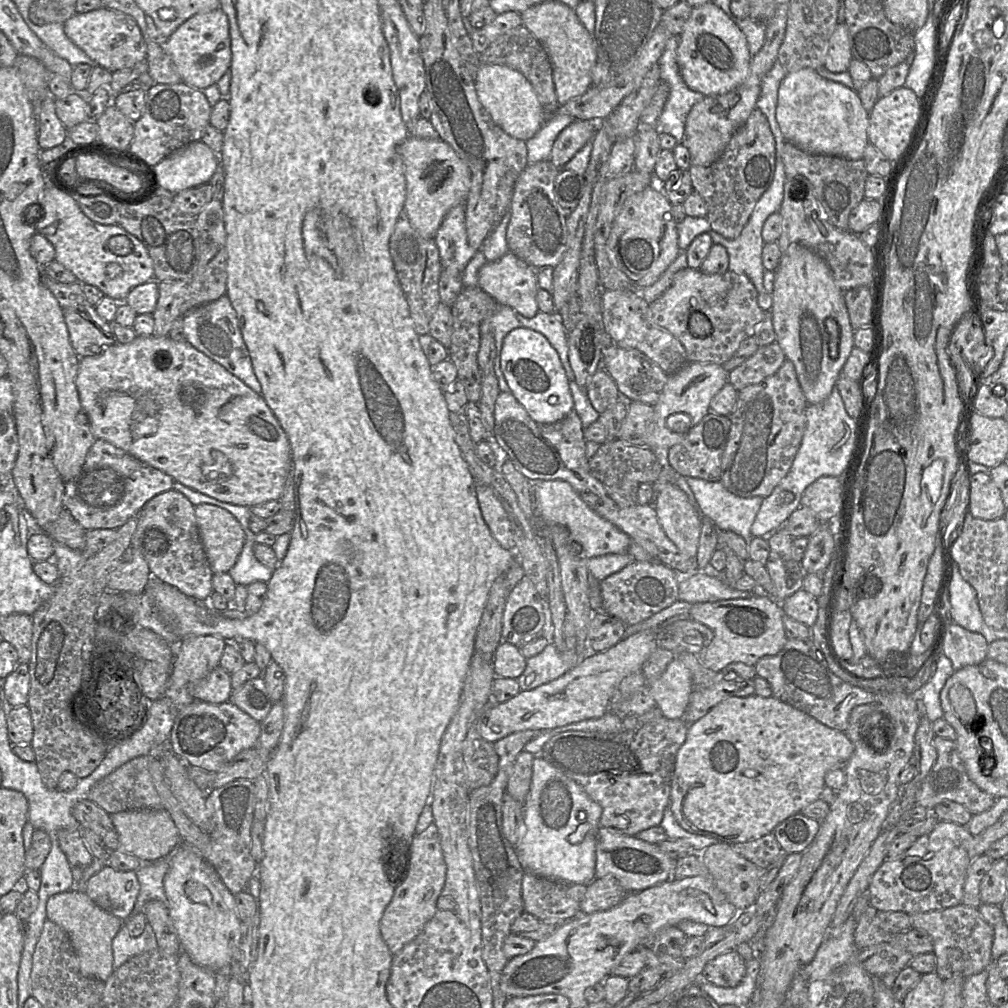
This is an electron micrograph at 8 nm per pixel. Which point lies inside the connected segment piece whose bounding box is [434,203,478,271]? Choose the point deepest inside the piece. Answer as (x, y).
(451, 239)

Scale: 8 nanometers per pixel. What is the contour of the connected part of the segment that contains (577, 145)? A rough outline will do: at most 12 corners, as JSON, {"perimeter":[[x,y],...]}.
{"perimeter":[[574,119],[553,143],[558,168],[592,141],[594,121]]}

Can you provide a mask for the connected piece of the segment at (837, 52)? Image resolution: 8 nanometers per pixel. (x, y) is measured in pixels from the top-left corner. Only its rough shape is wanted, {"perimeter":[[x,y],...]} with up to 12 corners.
{"perimeter":[[847,25],[829,38],[823,67],[846,72],[852,58]]}

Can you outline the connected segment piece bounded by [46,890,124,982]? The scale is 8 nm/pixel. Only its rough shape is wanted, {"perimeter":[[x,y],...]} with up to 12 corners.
{"perimeter":[[86,891],[49,898],[47,919],[68,934],[80,973],[105,982],[124,922]]}

